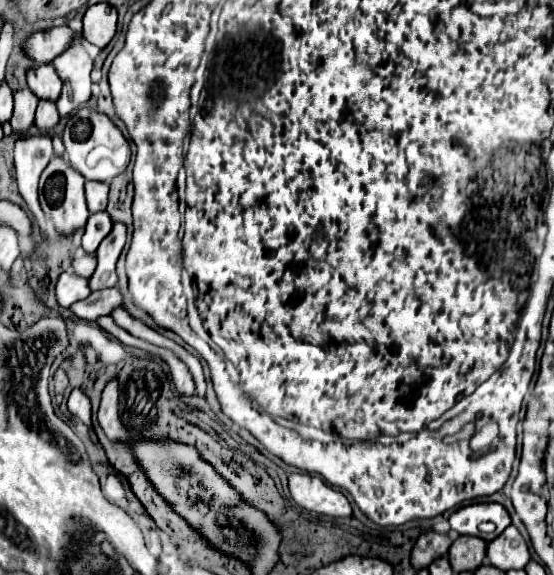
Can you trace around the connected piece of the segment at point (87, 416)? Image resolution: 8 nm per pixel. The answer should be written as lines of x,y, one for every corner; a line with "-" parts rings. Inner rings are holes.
81,389
71,391
71,395
67,399
67,407
69,407
69,413
73,417
81,419
85,425
91,427
91,401

